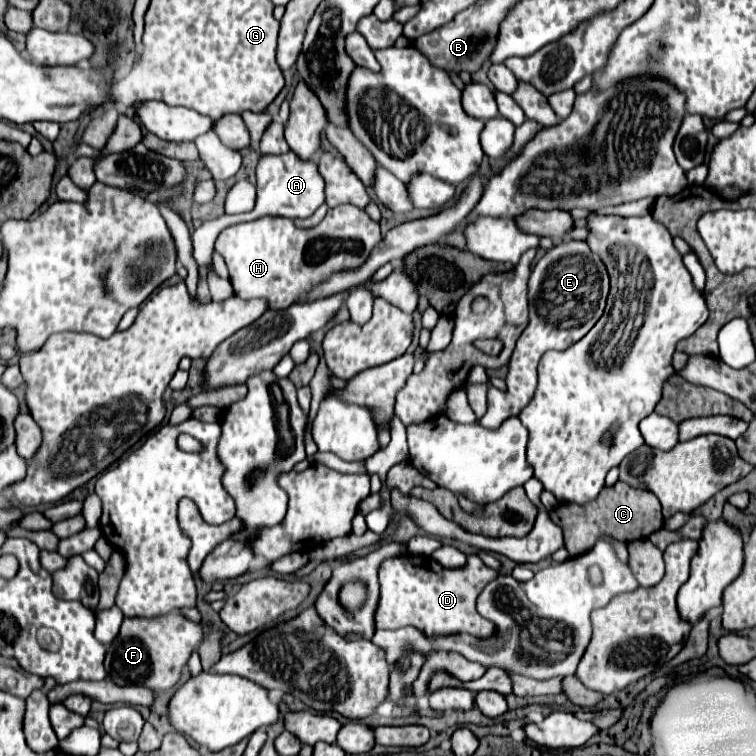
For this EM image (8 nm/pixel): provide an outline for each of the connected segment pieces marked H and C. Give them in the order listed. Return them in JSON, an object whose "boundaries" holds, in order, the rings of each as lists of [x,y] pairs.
{"boundaries":[[[[340,204],[330,208],[324,220],[308,230],[296,228],[288,218],[280,216],[232,224],[218,234],[214,248],[226,260],[236,296],[244,300],[266,298],[270,308],[280,310],[298,302],[314,284],[322,282],[332,272],[356,268],[366,262],[380,240],[382,234],[376,220],[362,208]]],[[[618,480],[614,486],[606,486],[600,496],[584,506],[578,504],[558,504],[566,506],[564,508],[564,538],[566,538],[566,550],[572,556],[580,556],[588,552],[598,536],[608,534],[620,542],[632,542],[640,538],[648,538],[652,532],[662,528],[664,518],[662,518],[662,508],[658,498],[652,492],[646,490],[636,490],[622,480]]]]}

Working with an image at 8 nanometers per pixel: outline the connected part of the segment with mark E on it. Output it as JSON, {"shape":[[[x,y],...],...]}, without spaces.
{"shape":[[[570,240],[550,248],[532,268],[528,280],[528,326],[512,352],[512,362],[506,374],[506,392],[488,388],[488,410],[480,420],[486,428],[498,428],[506,418],[518,416],[534,396],[536,366],[544,352],[566,350],[578,342],[602,316],[608,296],[608,272],[600,256],[594,254],[586,242]]]}

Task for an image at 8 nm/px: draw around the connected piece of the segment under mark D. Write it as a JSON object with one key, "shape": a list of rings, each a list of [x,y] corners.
{"shape":[[[404,554],[388,558],[380,564],[380,604],[376,610],[376,628],[396,630],[414,626],[430,638],[450,634],[470,634],[488,638],[494,634],[494,624],[476,612],[476,598],[482,588],[498,576],[498,570],[488,568],[478,554],[470,554],[462,568],[444,568],[430,556]]]}

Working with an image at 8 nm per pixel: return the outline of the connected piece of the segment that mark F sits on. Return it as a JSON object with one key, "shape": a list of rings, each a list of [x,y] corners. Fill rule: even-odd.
{"shape":[[[178,612],[168,616],[154,616],[154,618],[124,618],[118,638],[108,646],[106,652],[106,672],[108,676],[120,684],[138,684],[150,690],[168,690],[172,688],[182,674],[182,666],[188,662],[188,656],[202,640],[202,626],[190,622]]]}

